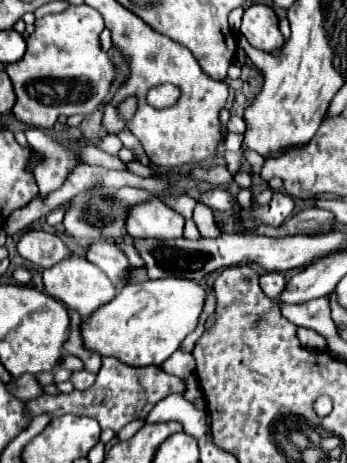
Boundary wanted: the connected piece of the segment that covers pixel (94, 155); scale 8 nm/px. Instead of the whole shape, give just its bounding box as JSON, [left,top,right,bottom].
[80,146,126,170]

